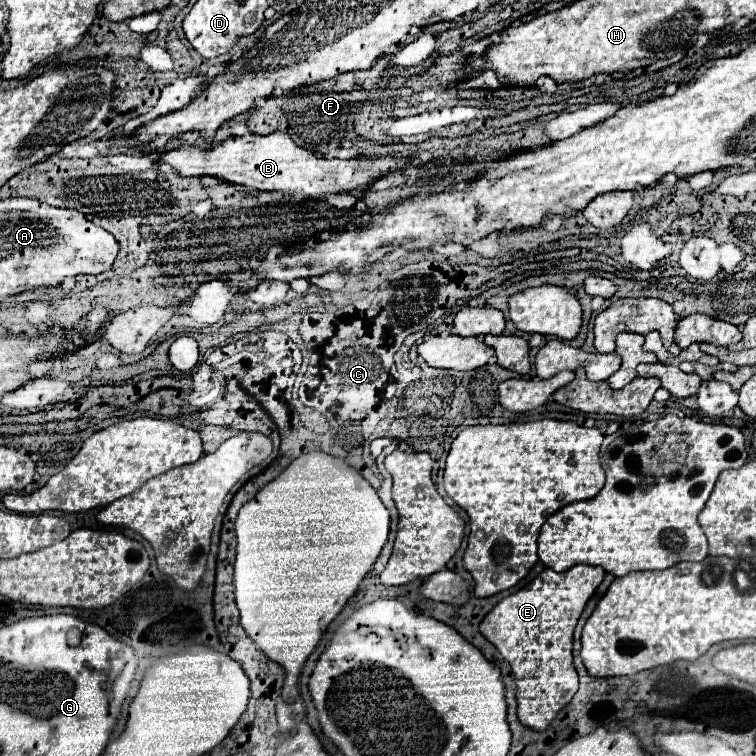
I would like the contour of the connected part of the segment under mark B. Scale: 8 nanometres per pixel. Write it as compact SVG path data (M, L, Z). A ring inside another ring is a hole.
M273 132L269 136L245 134L241 138L227 138L209 150L203 150L199 146L181 146L163 152L157 162L173 166L181 176L213 176L229 184L239 184L265 192L303 192L307 196L329 196L363 188L367 182L405 166L409 158L381 156L353 160L321 160L309 150L297 146L287 134Z

